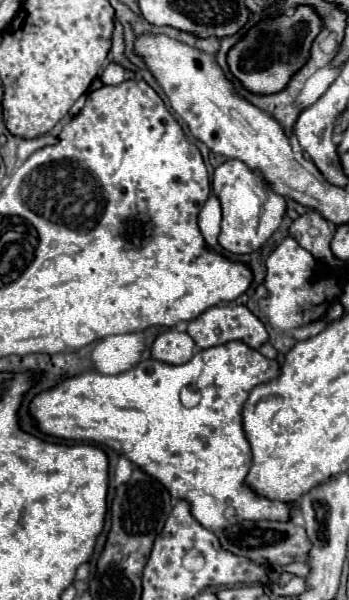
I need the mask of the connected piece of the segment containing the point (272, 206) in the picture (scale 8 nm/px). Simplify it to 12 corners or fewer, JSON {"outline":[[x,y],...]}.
{"outline":[[227,159],[213,173],[219,245],[257,251],[287,203],[259,171]]}

